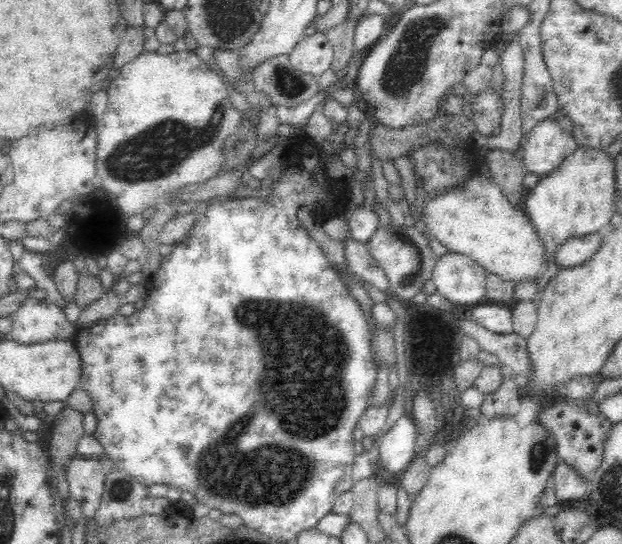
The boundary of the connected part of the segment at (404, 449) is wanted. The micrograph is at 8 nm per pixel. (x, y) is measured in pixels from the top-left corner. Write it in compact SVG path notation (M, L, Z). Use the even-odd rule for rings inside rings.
M409 413L403 414L379 443L379 461L383 468L401 475L415 457L417 428Z

